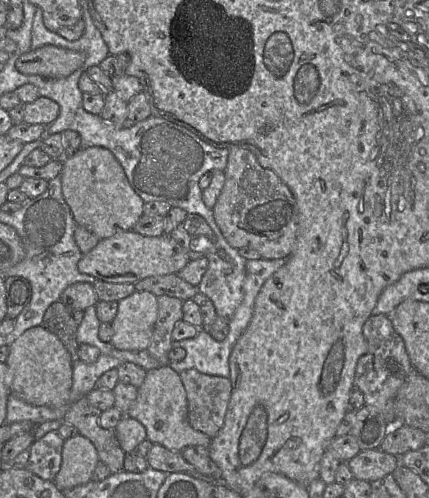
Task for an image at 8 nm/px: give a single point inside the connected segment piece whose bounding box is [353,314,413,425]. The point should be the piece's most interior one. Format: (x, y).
(381, 371)

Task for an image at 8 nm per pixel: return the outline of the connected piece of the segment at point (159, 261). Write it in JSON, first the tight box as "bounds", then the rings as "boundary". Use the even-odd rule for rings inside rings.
{"bounds":[77,230,190,284],"boundary":[[[132,230],[100,240],[91,251],[83,255],[77,268],[79,272],[107,283],[135,284],[147,277],[177,274],[190,261],[184,248],[170,236],[143,236]]]}

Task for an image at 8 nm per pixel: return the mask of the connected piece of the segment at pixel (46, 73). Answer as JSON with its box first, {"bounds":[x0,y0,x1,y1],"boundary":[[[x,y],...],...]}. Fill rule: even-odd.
{"bounds":[15,45,85,78],"boundary":[[[45,45],[21,54],[15,62],[15,67],[25,75],[63,78],[79,69],[85,58],[82,52]]]}

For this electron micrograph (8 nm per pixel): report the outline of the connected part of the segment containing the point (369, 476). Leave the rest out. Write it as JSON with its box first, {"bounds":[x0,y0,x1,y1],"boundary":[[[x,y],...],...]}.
{"bounds":[347,449,399,482],"boundary":[[[380,449],[361,450],[347,465],[354,479],[374,482],[393,474],[399,466],[399,457]]]}

